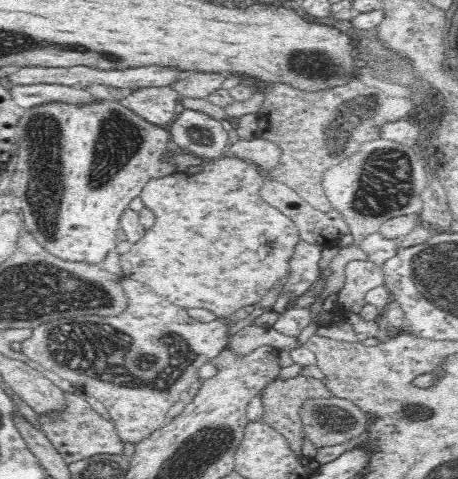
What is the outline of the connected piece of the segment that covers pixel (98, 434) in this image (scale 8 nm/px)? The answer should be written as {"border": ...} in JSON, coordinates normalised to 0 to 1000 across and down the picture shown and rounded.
{"border":[[[144,816],[144,854],[131,862],[127,877],[111,877],[107,868],[90,868],[92,900],[120,931],[120,937],[138,952],[148,967],[164,967],[199,950],[216,946],[238,946],[238,950],[266,950],[269,923],[255,910],[251,889],[245,881],[225,873],[207,854],[194,848],[190,837],[181,837],[168,825],[155,825],[155,816]]]}

